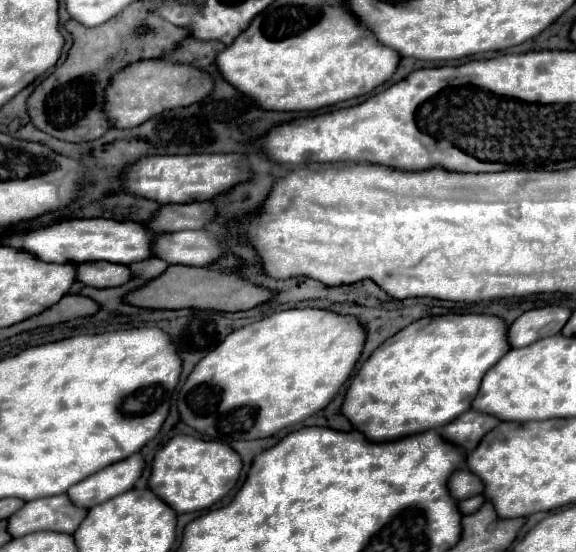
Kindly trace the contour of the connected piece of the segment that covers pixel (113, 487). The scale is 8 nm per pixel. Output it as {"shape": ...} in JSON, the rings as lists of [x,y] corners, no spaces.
{"shape":[[[132,454],[116,464],[110,464],[108,468],[88,476],[88,480],[82,480],[80,484],[74,484],[68,488],[68,496],[74,504],[80,504],[82,508],[92,508],[96,504],[102,504],[104,500],[110,500],[116,494],[128,492],[134,488],[136,480],[144,472],[144,458],[142,454]]]}

